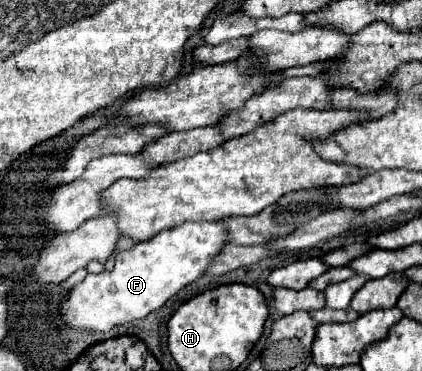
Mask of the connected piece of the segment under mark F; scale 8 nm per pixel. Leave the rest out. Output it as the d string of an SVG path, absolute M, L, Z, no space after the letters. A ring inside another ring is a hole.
M214 220L214 222L186 222L180 224L172 230L164 230L156 234L154 238L146 242L134 244L130 250L122 250L114 258L112 272L102 270L100 274L88 274L84 282L76 284L68 296L68 300L62 306L64 322L74 326L74 328L86 328L86 330L96 330L96 332L106 332L112 326L118 324L128 324L132 320L140 320L148 316L150 312L158 310L164 306L174 294L178 294L184 286L190 282L198 280L214 262L218 252L228 244L228 228L224 226L224 220Z

